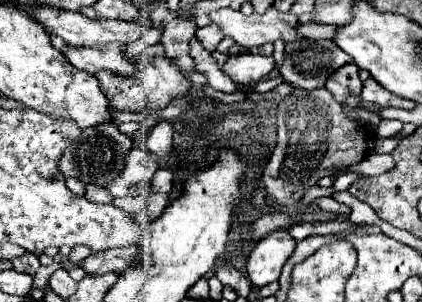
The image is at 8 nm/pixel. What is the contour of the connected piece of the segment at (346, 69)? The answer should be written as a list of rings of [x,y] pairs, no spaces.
[[[350,62],[350,64],[344,64],[338,70],[334,70],[330,74],[330,78],[326,80],[326,88],[332,92],[332,96],[338,102],[344,102],[352,94],[360,94],[362,80],[358,76],[358,70],[360,68]]]

